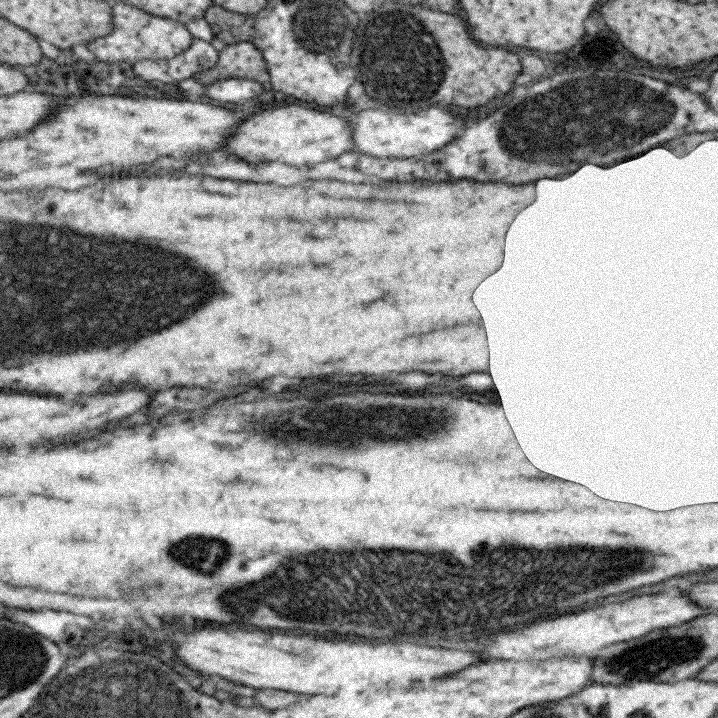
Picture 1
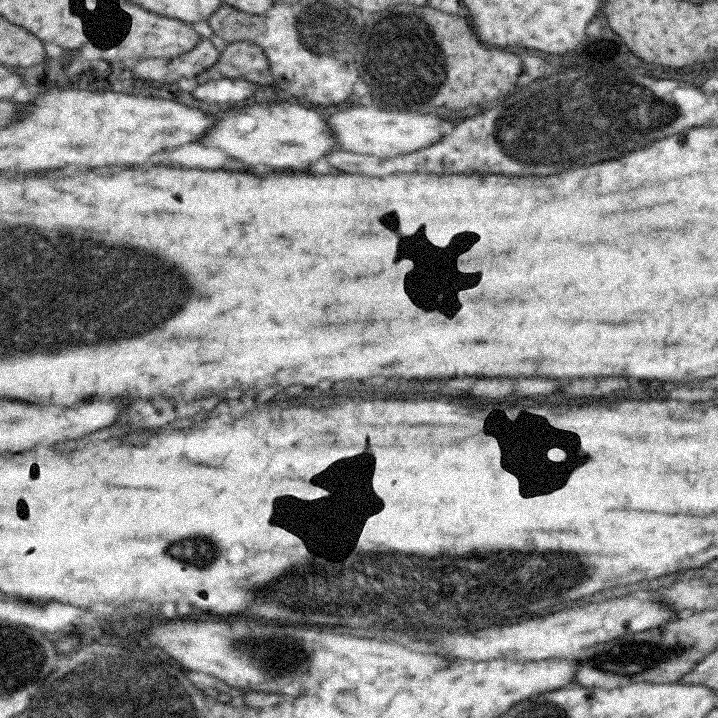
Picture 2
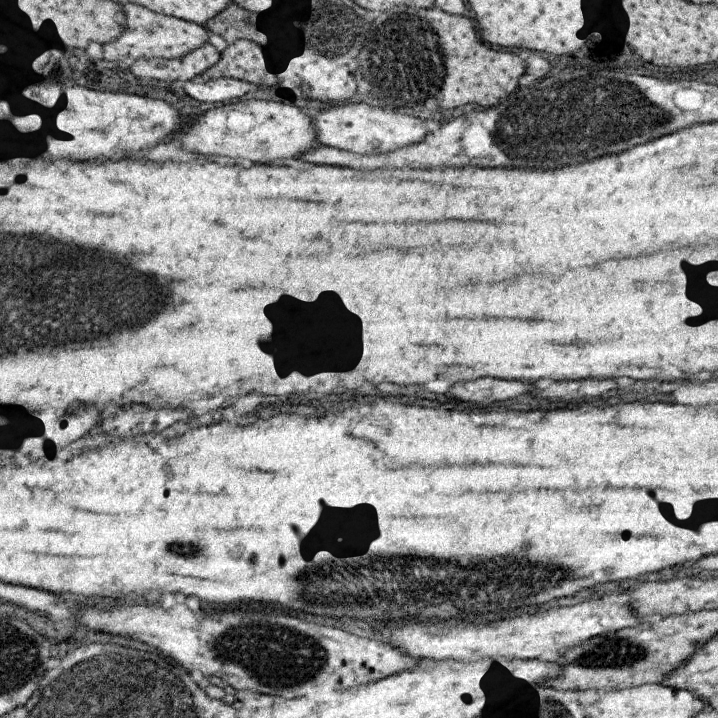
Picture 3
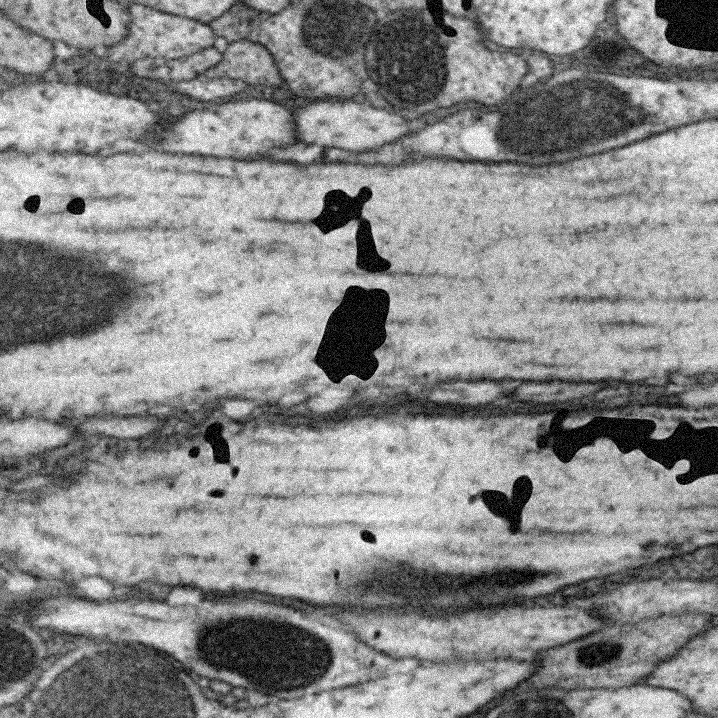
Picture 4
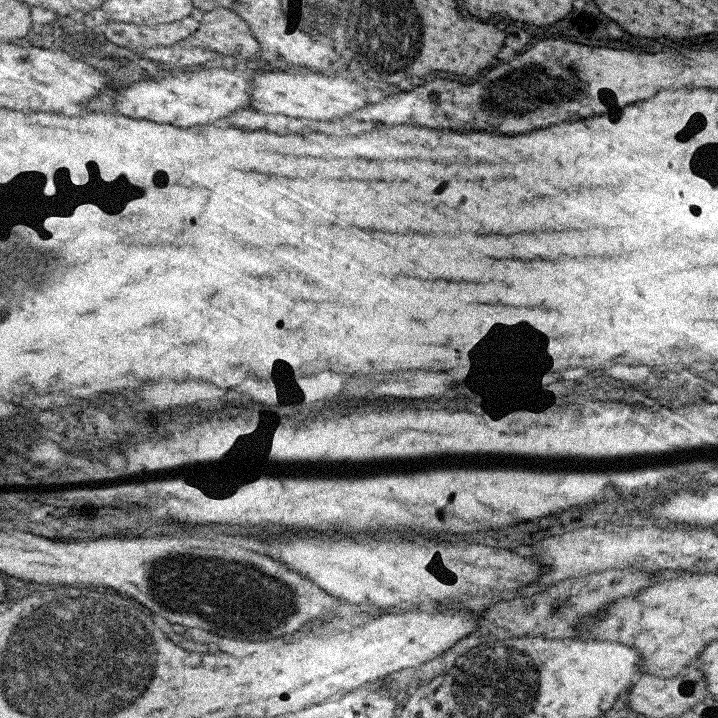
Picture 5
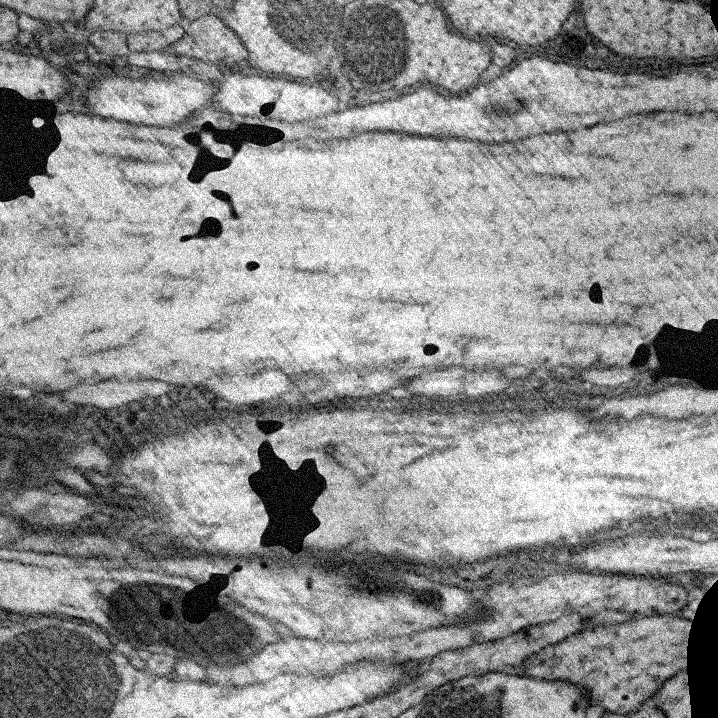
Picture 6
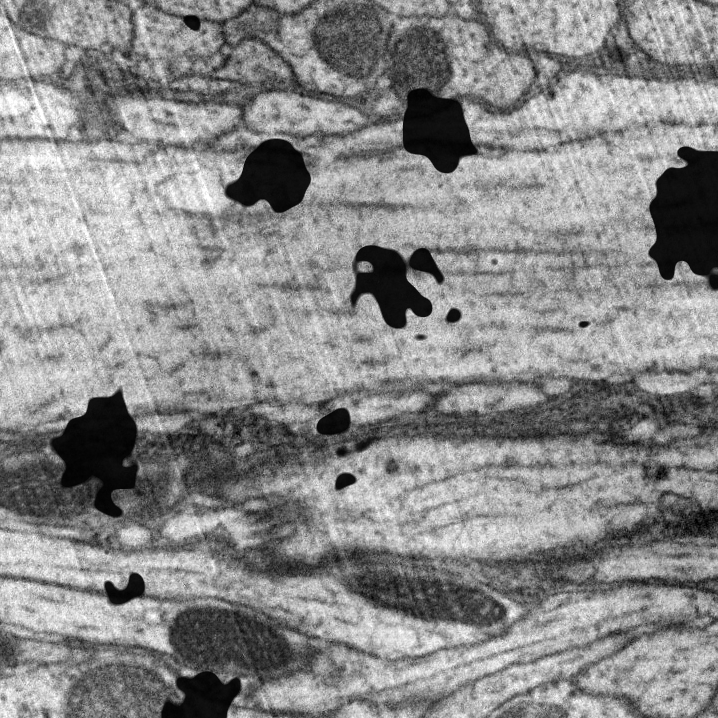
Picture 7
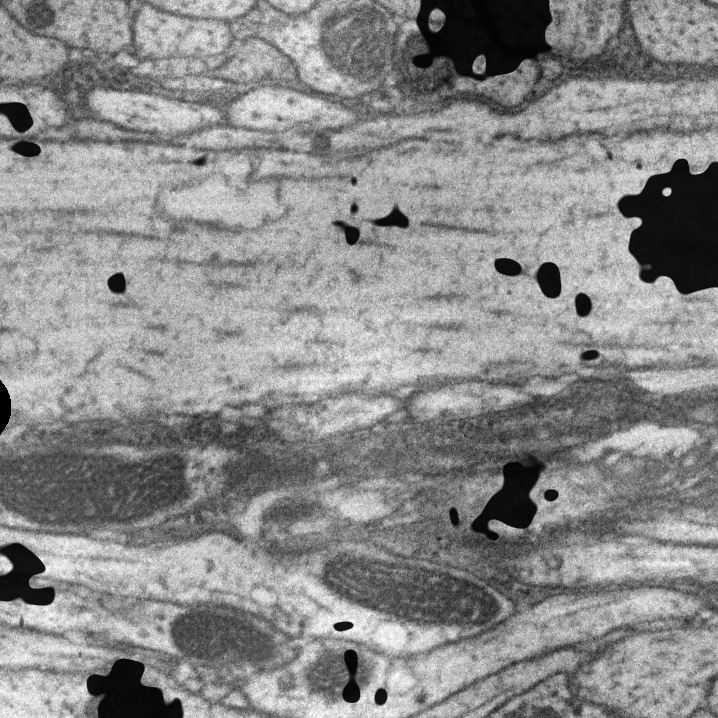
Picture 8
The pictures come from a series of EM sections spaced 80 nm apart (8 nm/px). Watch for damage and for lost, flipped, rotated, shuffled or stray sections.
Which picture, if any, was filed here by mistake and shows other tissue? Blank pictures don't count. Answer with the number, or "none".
none

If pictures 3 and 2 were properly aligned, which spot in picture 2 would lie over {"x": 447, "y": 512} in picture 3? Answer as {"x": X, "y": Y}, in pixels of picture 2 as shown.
{"x": 447, "y": 512}

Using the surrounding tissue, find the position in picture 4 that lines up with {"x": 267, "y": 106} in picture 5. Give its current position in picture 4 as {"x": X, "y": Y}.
{"x": 294, "y": 134}

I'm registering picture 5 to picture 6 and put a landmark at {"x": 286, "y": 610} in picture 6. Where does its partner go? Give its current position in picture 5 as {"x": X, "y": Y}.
{"x": 316, "y": 572}

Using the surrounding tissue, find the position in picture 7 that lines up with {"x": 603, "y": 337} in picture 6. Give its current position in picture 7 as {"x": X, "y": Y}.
{"x": 656, "y": 345}

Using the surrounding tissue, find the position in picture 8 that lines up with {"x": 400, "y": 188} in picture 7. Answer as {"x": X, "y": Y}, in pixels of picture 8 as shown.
{"x": 400, "y": 188}

